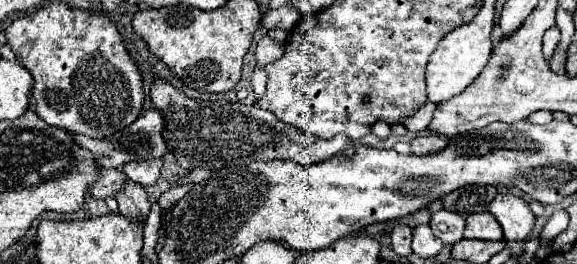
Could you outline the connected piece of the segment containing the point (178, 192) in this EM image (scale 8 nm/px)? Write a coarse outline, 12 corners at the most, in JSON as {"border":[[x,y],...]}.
{"border":[[188,183],[163,193],[158,203],[164,214],[194,187]]}

